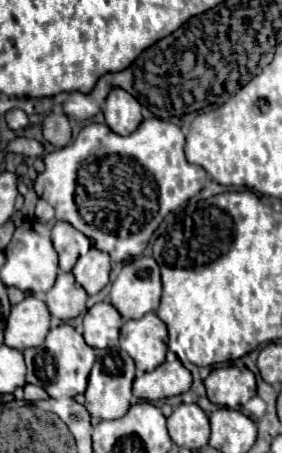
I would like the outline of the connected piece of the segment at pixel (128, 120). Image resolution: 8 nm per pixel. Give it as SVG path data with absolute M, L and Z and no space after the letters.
M113 87L109 91L105 105L103 105L103 115L105 115L105 123L109 125L109 129L119 135L133 133L139 121L143 121L141 105L135 101L135 97L131 97L127 91L119 87Z

